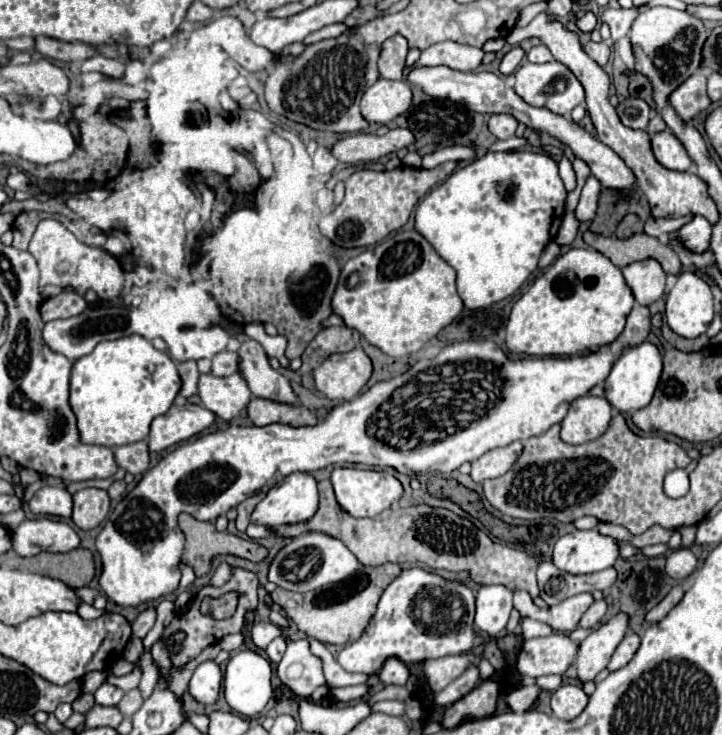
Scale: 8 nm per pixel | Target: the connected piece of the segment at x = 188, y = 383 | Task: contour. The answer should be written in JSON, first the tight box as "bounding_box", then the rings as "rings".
{"bounding_box":[178,360,198,398],"rings":[[[188,360],[188,362],[178,362],[178,372],[180,372],[180,378],[182,378],[182,390],[180,390],[180,396],[188,398],[192,394],[196,394],[196,386],[198,386],[198,366],[194,360]]]}

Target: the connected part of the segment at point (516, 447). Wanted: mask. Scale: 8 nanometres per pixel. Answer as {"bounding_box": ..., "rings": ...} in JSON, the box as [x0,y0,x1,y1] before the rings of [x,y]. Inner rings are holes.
{"bounding_box":[472,442,522,482],"rings":[[[512,442],[504,448],[488,450],[478,460],[472,462],[472,480],[482,482],[488,478],[498,478],[498,476],[506,474],[514,466],[514,462],[518,460],[520,452],[522,452],[520,442]]]}

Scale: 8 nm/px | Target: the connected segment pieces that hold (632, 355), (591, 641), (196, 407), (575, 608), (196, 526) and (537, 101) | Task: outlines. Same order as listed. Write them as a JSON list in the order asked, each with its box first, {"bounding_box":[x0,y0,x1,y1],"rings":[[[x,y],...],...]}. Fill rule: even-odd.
[{"bounding_box":[604,342,662,412],"rings":[[[644,342],[642,346],[628,348],[616,360],[610,376],[604,382],[606,400],[610,400],[610,404],[620,412],[640,410],[640,408],[650,404],[650,400],[654,396],[654,390],[656,390],[656,386],[660,382],[660,374],[662,374],[662,354],[652,342]]]},{"bounding_box":[576,612,630,682],"rings":[[[618,612],[608,622],[604,622],[596,632],[588,634],[580,642],[576,656],[576,670],[582,682],[594,680],[594,676],[606,668],[616,646],[622,642],[624,634],[628,632],[628,626],[630,626],[628,614]]]},{"bounding_box":[148,404,214,452],"rings":[[[200,404],[172,406],[166,414],[152,422],[148,446],[152,452],[162,452],[178,442],[184,442],[214,422],[214,414]]]},{"bounding_box":[514,592,594,632],"rings":[[[518,592],[516,598],[514,598],[518,610],[522,614],[526,614],[528,618],[534,618],[534,620],[542,620],[546,624],[550,624],[556,632],[572,632],[580,618],[584,616],[584,612],[590,608],[590,604],[594,602],[592,594],[576,594],[564,602],[560,602],[558,606],[550,606],[550,608],[538,608],[530,596],[526,592]],[[556,622],[556,624],[554,624]]]},{"bounding_box":[178,514,268,578],"rings":[[[180,514],[178,516],[178,528],[186,536],[186,550],[184,550],[182,562],[192,566],[198,578],[202,578],[202,576],[206,576],[210,572],[214,556],[220,556],[220,554],[234,554],[234,556],[240,556],[240,558],[246,558],[246,560],[252,560],[252,562],[260,562],[260,560],[264,560],[268,556],[268,550],[264,546],[260,546],[260,544],[256,544],[252,540],[228,534],[228,532],[218,532],[214,522],[200,522],[200,520],[192,518],[190,514]]]},{"bounding_box":[514,62,584,118],"rings":[[[522,62],[522,66],[514,72],[516,84],[514,90],[516,94],[532,104],[532,106],[540,106],[540,108],[548,108],[554,114],[560,114],[564,118],[570,116],[572,108],[578,106],[580,102],[584,102],[584,88],[578,82],[578,78],[560,62],[546,62],[546,64],[532,64],[532,62]]]}]

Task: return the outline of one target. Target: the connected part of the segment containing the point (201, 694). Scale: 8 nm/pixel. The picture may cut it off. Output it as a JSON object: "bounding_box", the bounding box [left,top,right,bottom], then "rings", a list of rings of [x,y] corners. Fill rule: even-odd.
{"bounding_box":[188,662,222,704],"rings":[[[204,662],[200,664],[188,684],[190,696],[200,704],[214,704],[220,692],[222,684],[222,672],[216,662]]]}

